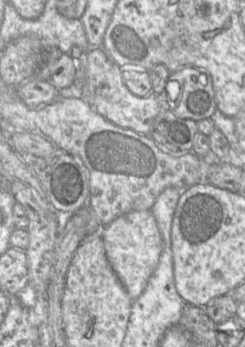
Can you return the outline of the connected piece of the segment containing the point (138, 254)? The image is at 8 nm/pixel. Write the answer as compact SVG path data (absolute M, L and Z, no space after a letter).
M151 210L130 211L101 228L106 257L131 300L136 300L145 289L158 265L163 240Z

